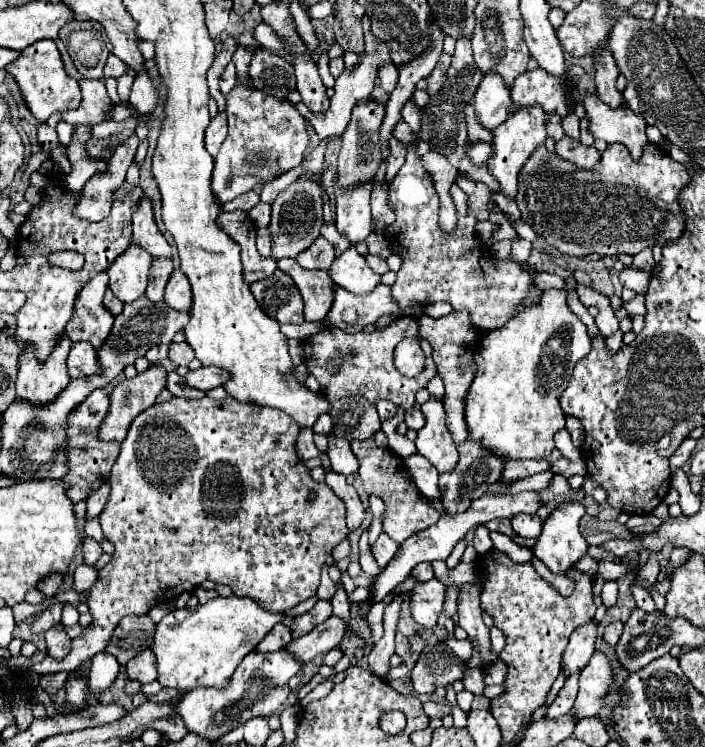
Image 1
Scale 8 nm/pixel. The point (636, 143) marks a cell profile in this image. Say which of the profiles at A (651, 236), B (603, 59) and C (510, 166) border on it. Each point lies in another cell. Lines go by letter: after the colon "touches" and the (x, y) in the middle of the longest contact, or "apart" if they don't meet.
A: touches (629, 151)
B: touches (606, 102)
C: apart

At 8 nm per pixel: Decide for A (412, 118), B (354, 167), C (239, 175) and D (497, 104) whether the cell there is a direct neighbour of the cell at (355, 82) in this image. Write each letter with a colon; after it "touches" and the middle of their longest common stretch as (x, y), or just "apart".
A: apart
B: touches (349, 120)
C: touches (299, 112)
D: apart

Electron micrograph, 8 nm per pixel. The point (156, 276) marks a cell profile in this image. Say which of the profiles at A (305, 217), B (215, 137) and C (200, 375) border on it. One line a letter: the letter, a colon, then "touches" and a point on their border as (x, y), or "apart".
A: apart
B: apart
C: apart

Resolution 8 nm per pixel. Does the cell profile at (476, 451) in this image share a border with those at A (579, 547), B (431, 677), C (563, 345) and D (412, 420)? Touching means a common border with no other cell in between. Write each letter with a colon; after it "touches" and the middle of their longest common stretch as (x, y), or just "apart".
A: apart
B: apart
C: touches (487, 450)
D: apart

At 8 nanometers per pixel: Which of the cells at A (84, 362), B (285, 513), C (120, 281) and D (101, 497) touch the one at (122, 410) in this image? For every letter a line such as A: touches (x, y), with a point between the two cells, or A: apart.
A: apart
B: touches (133, 421)
C: apart
D: apart

